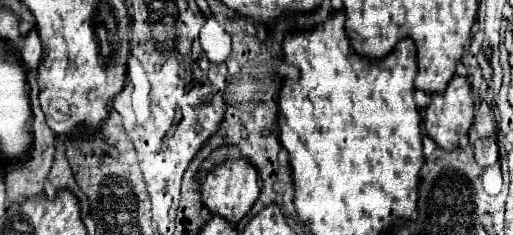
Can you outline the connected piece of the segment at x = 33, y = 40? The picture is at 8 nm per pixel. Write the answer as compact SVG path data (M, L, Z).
M30 29L30 33L24 39L24 45L22 45L20 53L22 53L22 61L26 63L28 69L36 69L38 67L40 57L42 57L42 41L40 41L36 29Z

